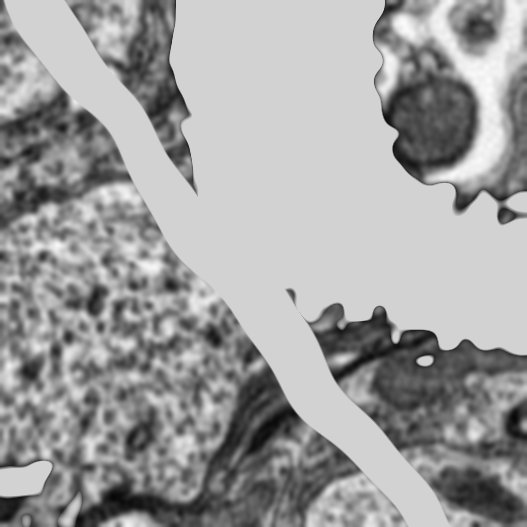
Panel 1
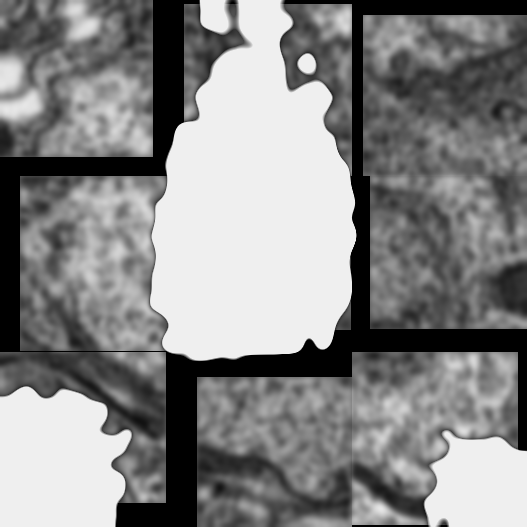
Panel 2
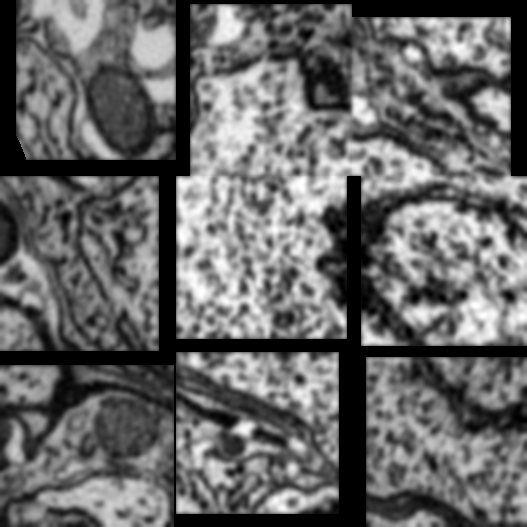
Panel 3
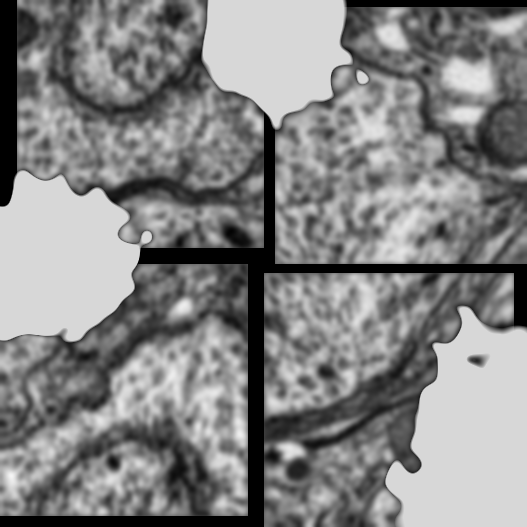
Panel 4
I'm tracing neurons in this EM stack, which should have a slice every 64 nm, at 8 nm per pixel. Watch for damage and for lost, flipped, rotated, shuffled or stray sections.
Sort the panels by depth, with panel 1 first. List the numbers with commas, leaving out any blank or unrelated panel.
1, 2, 3, 4

